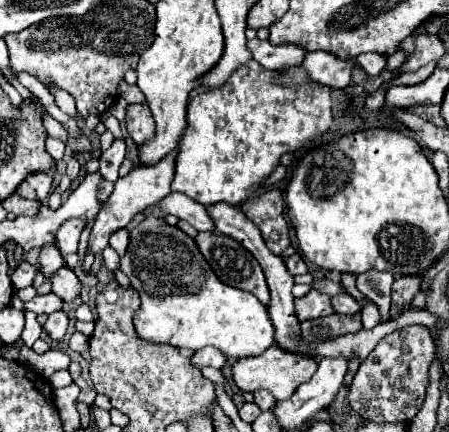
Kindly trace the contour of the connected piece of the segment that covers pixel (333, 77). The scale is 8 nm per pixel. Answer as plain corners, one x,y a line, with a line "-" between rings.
325,51
305,53
299,67
303,67
307,71
307,75
309,75
309,79
313,79
313,83
327,85
331,89
345,89
351,83
353,61
337,59

